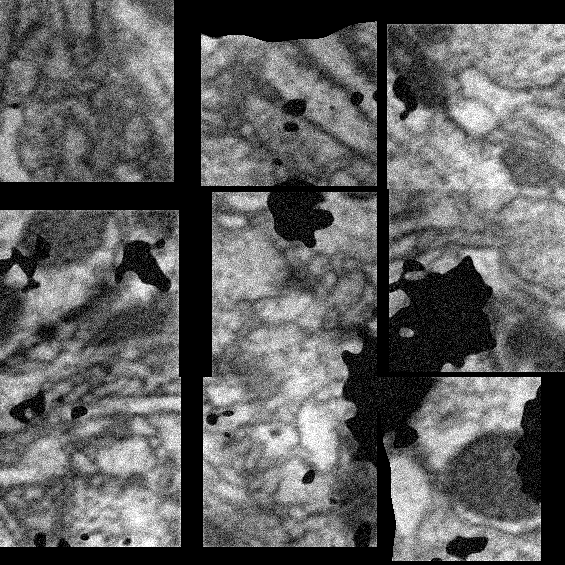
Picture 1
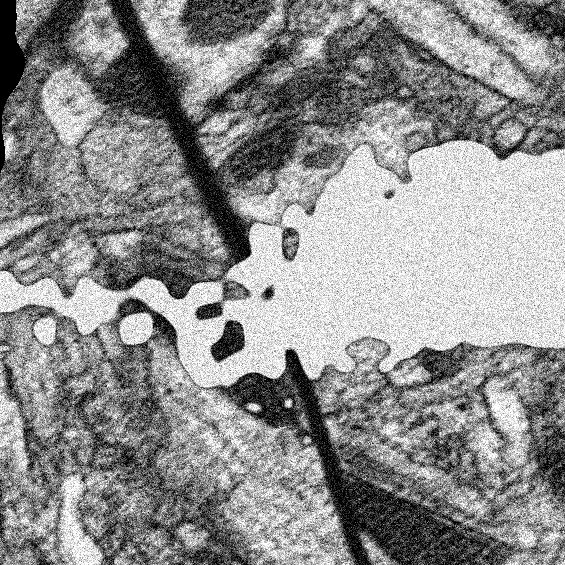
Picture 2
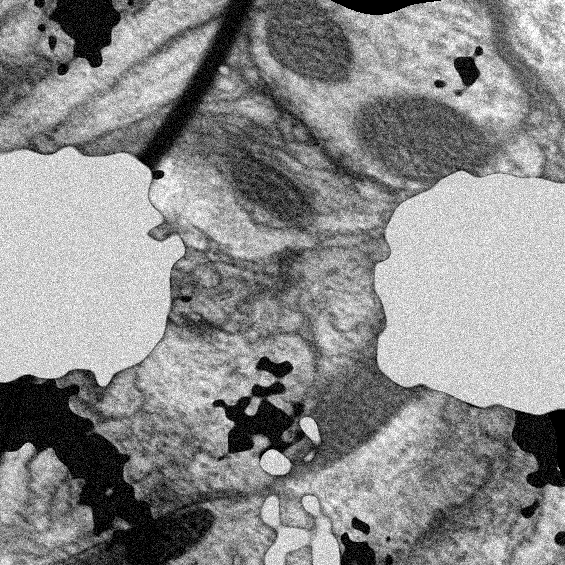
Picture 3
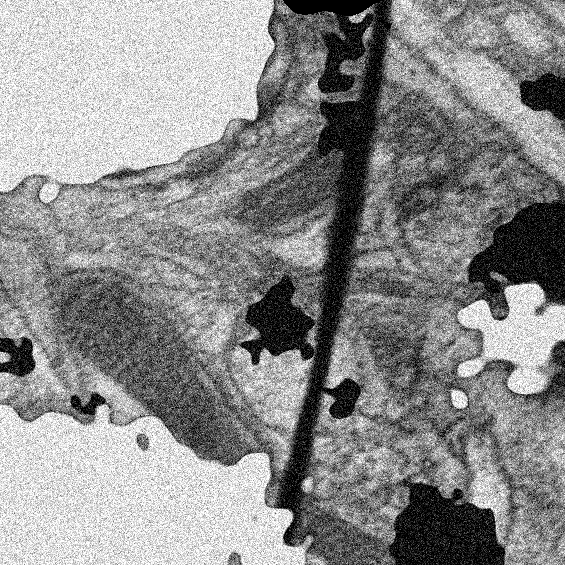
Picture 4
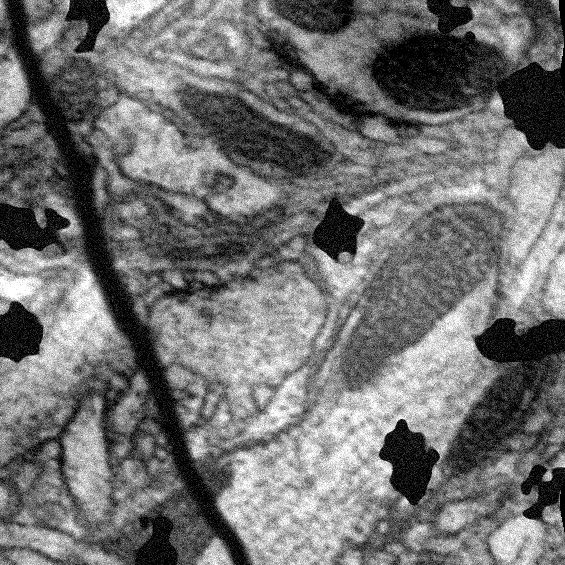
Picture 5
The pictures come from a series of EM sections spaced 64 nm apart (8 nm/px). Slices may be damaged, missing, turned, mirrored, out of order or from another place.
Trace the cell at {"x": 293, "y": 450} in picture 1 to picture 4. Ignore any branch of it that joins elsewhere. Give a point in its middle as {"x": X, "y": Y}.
{"x": 377, "y": 458}

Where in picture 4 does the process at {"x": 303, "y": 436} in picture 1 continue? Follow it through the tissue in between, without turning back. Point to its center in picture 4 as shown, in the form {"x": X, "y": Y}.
{"x": 488, "y": 500}

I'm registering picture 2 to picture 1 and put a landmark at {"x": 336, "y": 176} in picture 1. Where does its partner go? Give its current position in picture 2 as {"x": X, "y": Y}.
{"x": 500, "y": 129}

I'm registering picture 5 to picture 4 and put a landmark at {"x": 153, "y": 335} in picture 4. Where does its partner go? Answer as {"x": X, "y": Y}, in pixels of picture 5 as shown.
{"x": 402, "y": 273}

